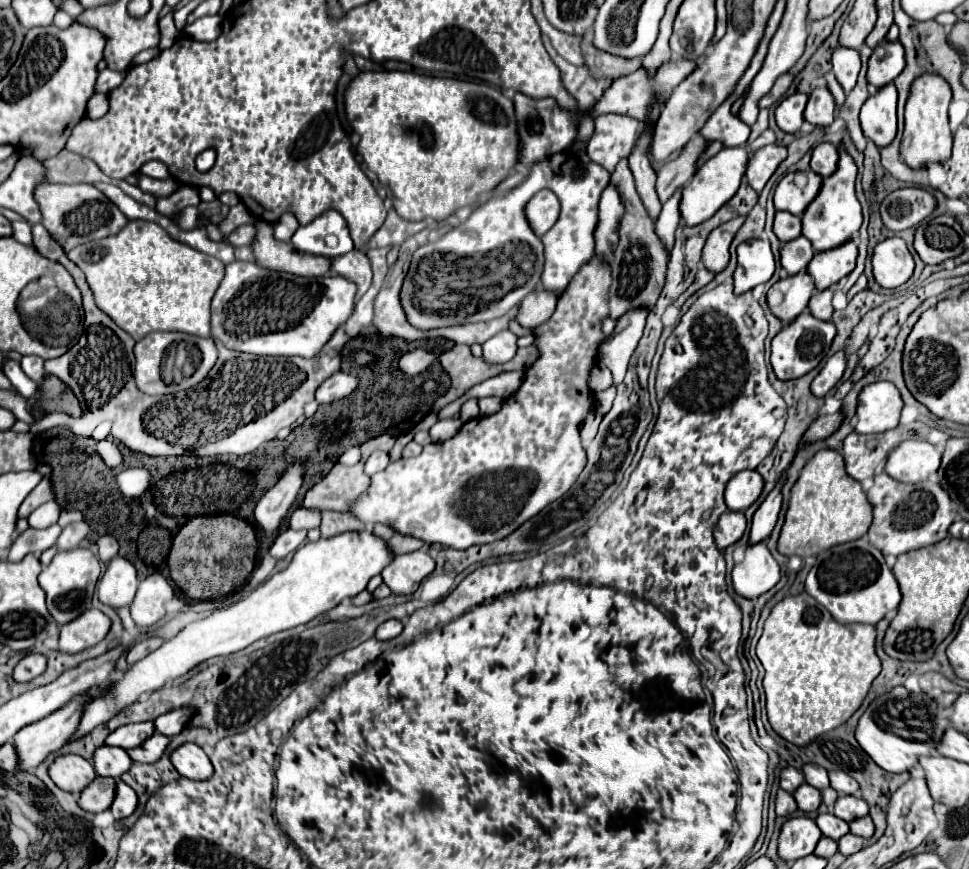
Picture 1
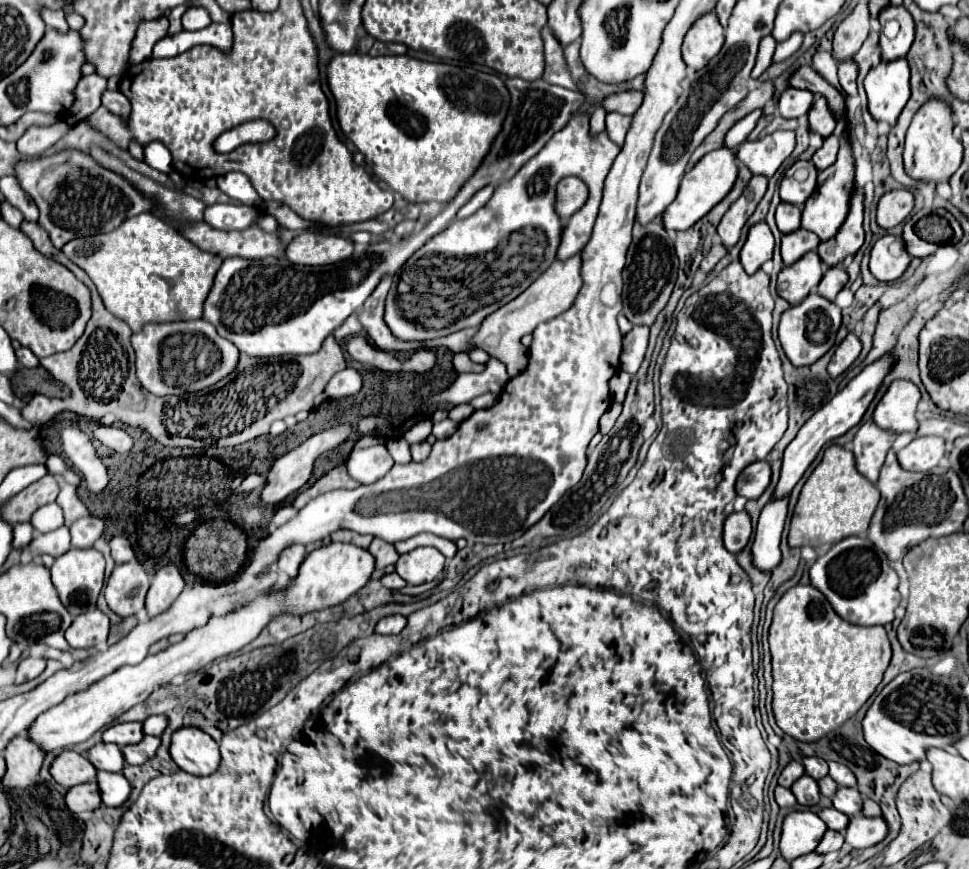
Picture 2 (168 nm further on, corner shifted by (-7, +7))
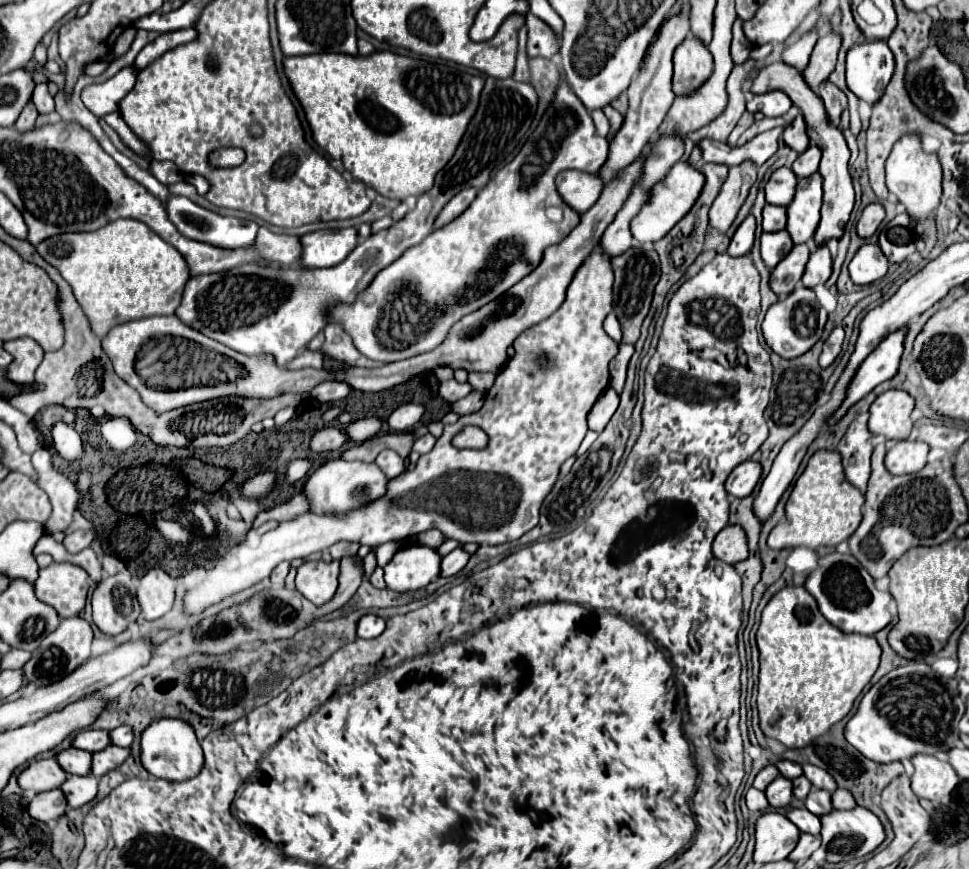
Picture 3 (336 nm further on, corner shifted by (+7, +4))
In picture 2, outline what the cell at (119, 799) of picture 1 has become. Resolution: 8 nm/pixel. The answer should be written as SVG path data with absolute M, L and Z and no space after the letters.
M97 772L97 782L103 794L103 804L107 806L123 806L131 796L131 784L123 774Z

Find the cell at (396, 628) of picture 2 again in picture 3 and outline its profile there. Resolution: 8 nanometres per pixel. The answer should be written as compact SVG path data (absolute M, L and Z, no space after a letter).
M363 615L357 623L357 637L375 639L385 631L385 619L377 615Z

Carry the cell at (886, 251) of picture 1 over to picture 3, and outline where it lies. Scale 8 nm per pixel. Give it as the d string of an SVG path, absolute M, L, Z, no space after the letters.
M863 245L849 263L849 275L855 285L867 285L881 279L887 273L889 261L881 253L879 245Z

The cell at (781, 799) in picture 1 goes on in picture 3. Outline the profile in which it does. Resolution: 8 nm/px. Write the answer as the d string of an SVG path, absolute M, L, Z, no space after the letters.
M753 787L745 795L745 803L747 803L749 811L765 811L765 809L769 809L769 801L767 801L765 793L761 793L761 791L753 789Z

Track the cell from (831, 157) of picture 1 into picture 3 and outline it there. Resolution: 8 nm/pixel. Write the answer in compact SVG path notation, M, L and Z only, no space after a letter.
M809 145L807 151L803 151L795 161L793 161L793 173L797 177L809 177L813 173L817 173L817 165L821 159L821 151L817 149L817 145Z

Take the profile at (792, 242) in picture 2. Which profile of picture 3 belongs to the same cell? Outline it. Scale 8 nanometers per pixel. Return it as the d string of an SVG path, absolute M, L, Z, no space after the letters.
M775 231L775 233L761 233L761 259L765 261L767 269L773 269L793 247L789 233Z

